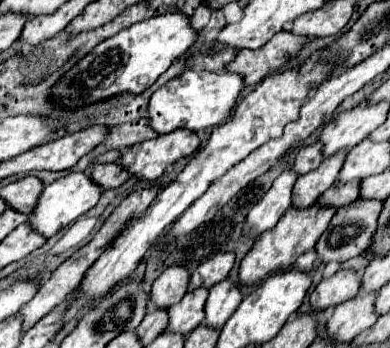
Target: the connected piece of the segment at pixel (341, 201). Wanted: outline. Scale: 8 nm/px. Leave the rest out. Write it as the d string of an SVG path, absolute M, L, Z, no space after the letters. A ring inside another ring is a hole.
M335 181L319 199L319 205L333 205L333 207L343 207L359 199L359 183L339 183Z

